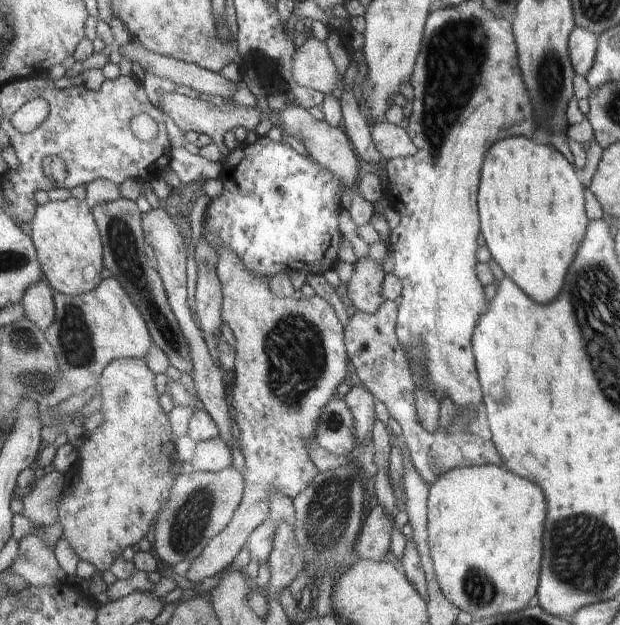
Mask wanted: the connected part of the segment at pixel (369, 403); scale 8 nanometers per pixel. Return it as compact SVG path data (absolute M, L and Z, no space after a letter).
M361 385L351 387L344 400L354 413L358 445L365 445L369 439L373 439L373 427L378 419L377 399L367 387Z

